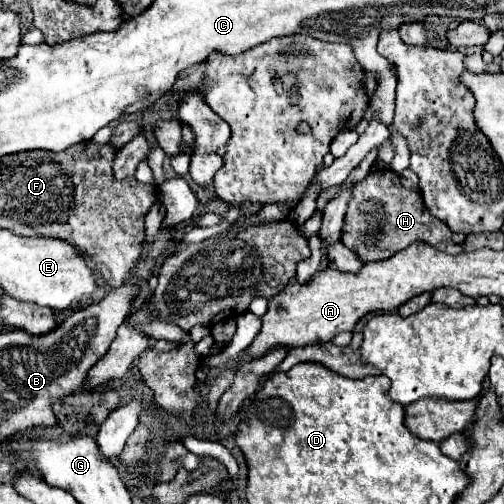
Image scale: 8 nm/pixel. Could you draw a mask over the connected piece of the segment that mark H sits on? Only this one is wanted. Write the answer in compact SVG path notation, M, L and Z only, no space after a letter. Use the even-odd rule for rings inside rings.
M393 170L371 172L365 180L355 184L355 190L353 190L353 196L351 196L349 208L347 208L347 228L343 228L343 236L341 236L341 242L349 250L353 250L363 262L387 260L395 252L411 246L417 240L427 242L433 248L437 248L441 252L449 252L449 254L457 254L463 250L459 244L453 244L449 226L445 226L441 220L433 218L425 210L421 196L417 192L413 192L413 198L411 198L411 192L401 186L399 174L395 174ZM375 196L381 200L381 204L385 208L385 222L381 222L381 230L379 230L379 226L369 226L369 222L365 222L365 218L361 218L361 212L357 210L359 202L363 202L365 198L375 198Z

